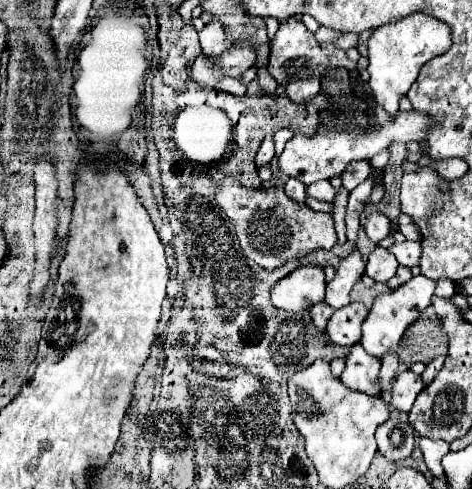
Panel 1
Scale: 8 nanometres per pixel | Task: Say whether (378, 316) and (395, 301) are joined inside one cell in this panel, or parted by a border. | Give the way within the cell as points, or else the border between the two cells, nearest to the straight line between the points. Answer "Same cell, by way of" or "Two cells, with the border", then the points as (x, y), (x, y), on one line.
Same cell, by way of (385, 306)

